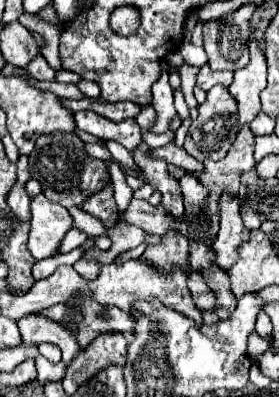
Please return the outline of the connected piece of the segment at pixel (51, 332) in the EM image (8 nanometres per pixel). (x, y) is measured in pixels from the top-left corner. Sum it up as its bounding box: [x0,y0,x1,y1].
[16,313,84,365]

